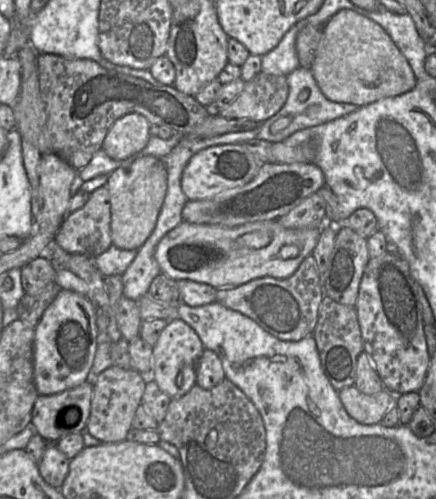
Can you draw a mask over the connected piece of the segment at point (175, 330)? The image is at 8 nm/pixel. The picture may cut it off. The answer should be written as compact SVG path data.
M179 317L171 318L152 347L151 378L171 399L186 394L196 384L196 362L204 349L199 336L187 323Z

